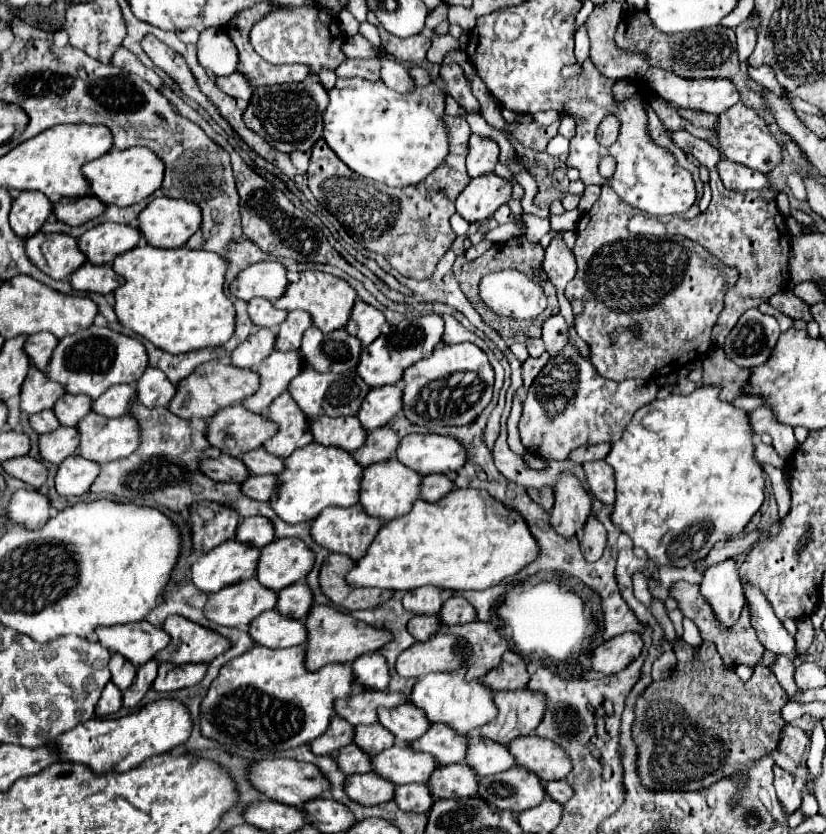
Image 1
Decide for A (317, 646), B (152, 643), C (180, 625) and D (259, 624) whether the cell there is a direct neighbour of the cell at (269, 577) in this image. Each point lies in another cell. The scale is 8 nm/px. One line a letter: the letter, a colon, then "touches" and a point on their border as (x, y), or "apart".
A: apart
B: apart
C: apart
D: apart

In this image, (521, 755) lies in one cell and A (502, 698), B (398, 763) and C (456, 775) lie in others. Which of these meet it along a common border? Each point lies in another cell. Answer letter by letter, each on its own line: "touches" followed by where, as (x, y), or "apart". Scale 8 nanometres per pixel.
A: touches (519, 736)
B: apart
C: apart

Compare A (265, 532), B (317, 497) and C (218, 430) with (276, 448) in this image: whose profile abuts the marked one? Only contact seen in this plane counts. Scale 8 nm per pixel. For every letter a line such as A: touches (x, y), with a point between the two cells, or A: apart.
A: apart
B: touches (298, 448)
C: touches (276, 428)

